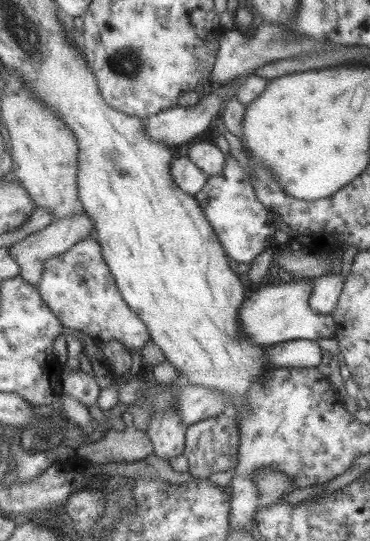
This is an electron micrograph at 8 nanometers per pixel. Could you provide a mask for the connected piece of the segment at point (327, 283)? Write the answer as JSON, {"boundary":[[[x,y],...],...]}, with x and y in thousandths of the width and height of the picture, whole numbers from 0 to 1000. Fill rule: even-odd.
{"boundary":[[[919,505],[868,508],[849,516],[838,571],[857,580],[897,580],[927,540],[932,516]]]}

